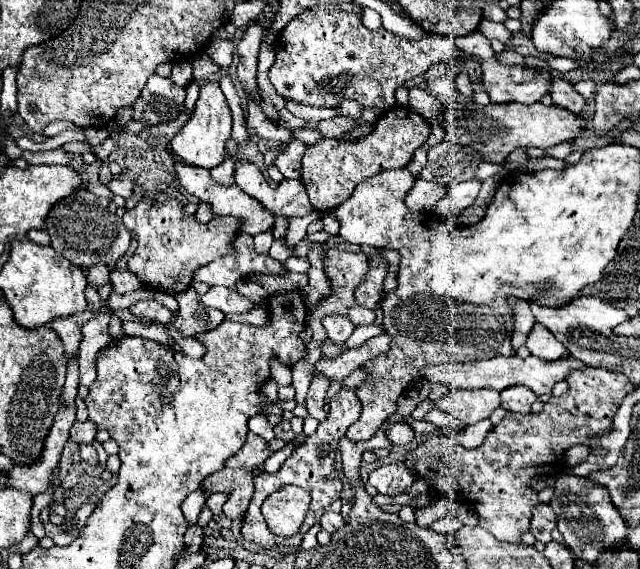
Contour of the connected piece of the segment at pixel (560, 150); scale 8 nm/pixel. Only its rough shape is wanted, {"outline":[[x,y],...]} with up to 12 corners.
{"outline":[[557,144],[555,148],[545,150],[549,158],[569,156],[571,144]]}

